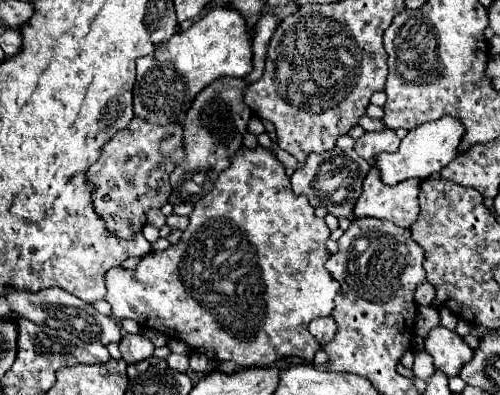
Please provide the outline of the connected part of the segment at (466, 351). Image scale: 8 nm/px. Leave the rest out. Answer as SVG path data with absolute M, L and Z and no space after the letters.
M437 326L429 332L425 350L431 354L435 370L441 370L449 378L457 376L461 368L473 358L473 350L463 342L463 338L443 326Z

